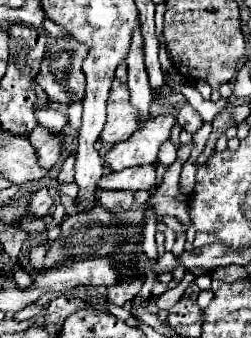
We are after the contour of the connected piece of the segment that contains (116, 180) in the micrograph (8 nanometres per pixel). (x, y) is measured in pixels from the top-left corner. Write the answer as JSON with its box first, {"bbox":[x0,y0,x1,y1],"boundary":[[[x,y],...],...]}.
{"bbox":[97,166,155,190],"boundary":[[[137,166],[101,176],[97,183],[99,190],[149,190],[155,184],[153,166]]]}

